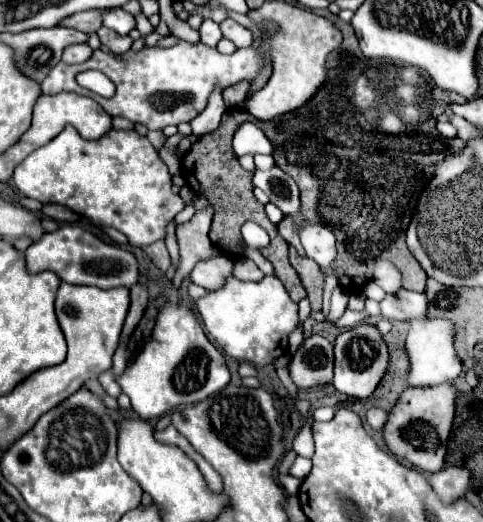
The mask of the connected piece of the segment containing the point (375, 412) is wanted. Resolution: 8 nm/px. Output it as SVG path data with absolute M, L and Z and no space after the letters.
M371 408L371 410L367 412L367 422L369 422L371 428L375 428L375 430L381 430L383 424L385 424L385 420L387 420L387 412L383 412L381 408Z

